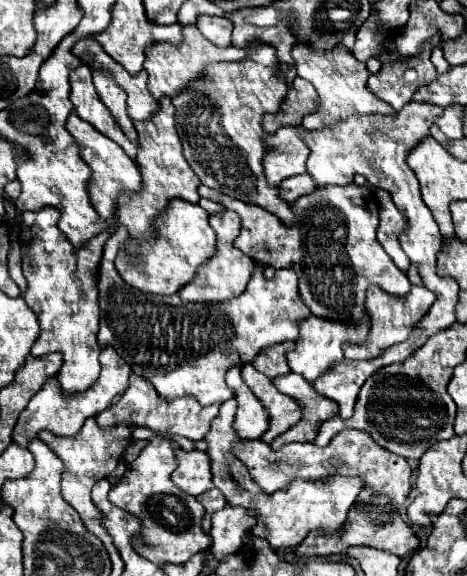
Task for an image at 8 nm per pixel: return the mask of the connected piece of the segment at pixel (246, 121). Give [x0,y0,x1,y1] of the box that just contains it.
[172,44,296,226]

